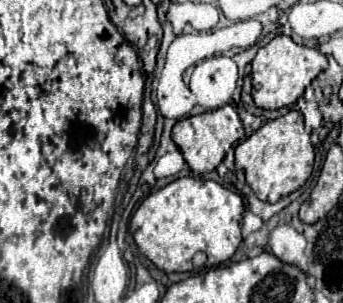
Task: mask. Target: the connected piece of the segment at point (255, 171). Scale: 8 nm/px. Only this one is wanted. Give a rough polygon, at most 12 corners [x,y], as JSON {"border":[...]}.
{"border":[[296,110],[235,147],[264,202],[304,186],[314,146]]}

